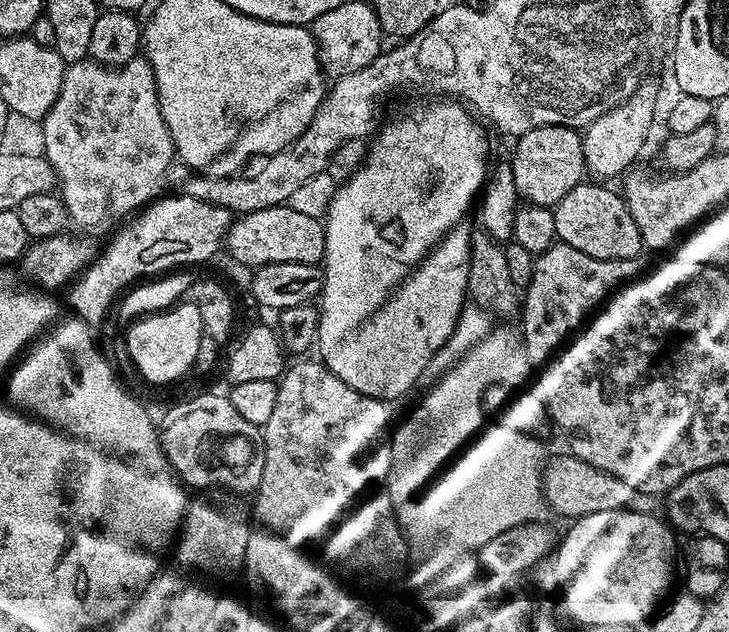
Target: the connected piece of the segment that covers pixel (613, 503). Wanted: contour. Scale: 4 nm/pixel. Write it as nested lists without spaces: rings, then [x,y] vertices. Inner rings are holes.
[[[571,454],[564,456],[549,455],[544,461],[544,468],[540,471],[540,490],[542,500],[560,516],[575,518],[586,514],[598,514],[598,510],[618,510],[619,508],[635,509],[641,493],[635,488],[626,486],[621,479],[614,478],[582,458]]]

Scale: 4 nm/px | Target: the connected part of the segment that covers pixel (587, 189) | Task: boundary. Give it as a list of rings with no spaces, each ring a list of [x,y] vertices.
[[[581,182],[554,206],[554,226],[559,243],[574,246],[582,254],[599,260],[635,260],[644,248],[644,239],[619,191],[611,192],[600,182]]]

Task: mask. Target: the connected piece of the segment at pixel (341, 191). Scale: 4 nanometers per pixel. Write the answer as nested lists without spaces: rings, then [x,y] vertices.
[[[443,99],[436,100],[433,104],[422,105],[413,114],[412,120],[400,116],[397,120],[390,121],[384,129],[381,127],[371,137],[372,145],[368,148],[368,157],[365,158],[364,164],[358,165],[356,173],[345,184],[341,183],[337,187],[322,220],[325,232],[325,252],[322,261],[322,291],[318,297],[318,347],[320,346],[318,356],[334,375],[342,378],[342,382],[346,382],[346,386],[358,390],[358,394],[372,396],[375,400],[393,402],[392,400],[398,399],[399,396],[406,395],[411,390],[412,384],[414,388],[420,379],[420,372],[427,366],[433,353],[457,329],[460,323],[460,310],[465,307],[466,297],[469,295],[469,229],[463,228],[460,223],[467,218],[468,207],[472,203],[472,207],[477,203],[485,180],[489,176],[488,140],[484,137],[485,125],[459,99]]]

